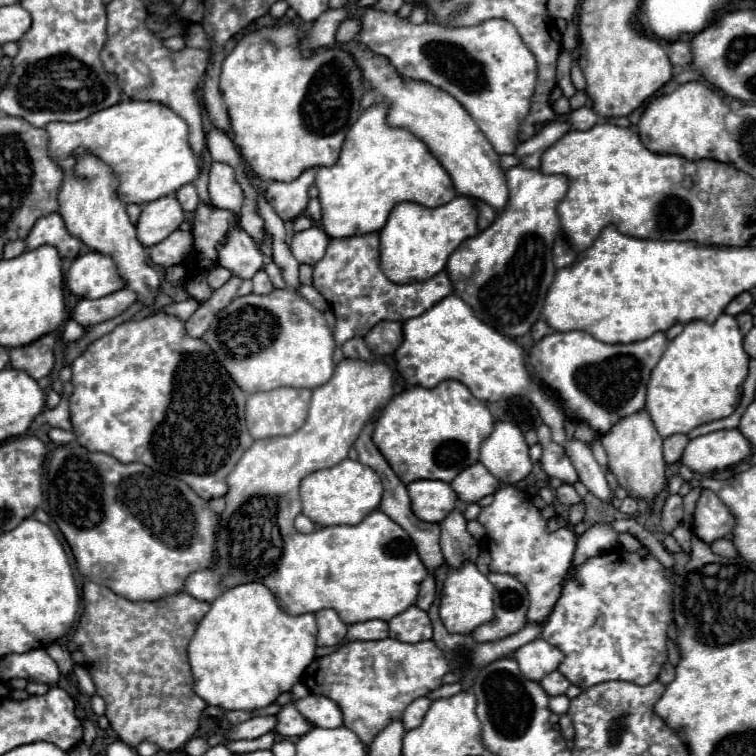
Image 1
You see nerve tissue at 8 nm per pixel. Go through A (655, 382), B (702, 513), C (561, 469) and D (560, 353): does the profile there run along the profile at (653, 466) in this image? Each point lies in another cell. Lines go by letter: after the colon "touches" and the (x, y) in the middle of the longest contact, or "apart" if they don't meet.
A: touches (653, 423)
B: apart
C: apart
D: touches (618, 420)

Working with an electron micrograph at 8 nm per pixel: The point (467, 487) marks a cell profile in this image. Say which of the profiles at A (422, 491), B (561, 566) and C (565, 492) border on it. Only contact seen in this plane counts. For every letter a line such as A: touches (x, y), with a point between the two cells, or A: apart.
A: touches (454, 492)
B: touches (496, 490)
C: apart

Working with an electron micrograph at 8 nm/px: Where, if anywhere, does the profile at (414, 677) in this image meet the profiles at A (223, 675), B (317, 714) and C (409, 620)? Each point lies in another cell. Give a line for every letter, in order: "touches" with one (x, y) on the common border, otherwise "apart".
A: touches (306, 668)
B: touches (333, 701)
C: touches (408, 642)

